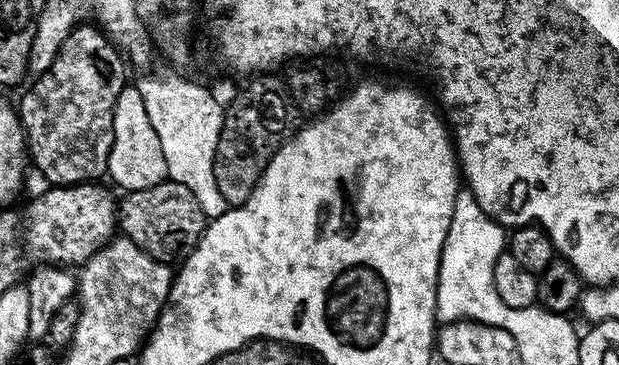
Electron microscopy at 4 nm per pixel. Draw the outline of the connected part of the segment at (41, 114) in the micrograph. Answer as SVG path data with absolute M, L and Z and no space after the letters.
M80 24L69 32L56 53L51 70L33 81L36 83L32 90L25 92L24 99L18 105L27 153L32 153L33 164L53 187L76 186L79 182L100 180L108 173L108 157L114 144L114 104L126 85L126 78L124 62L120 59L121 51L113 45L103 29L92 26Z

